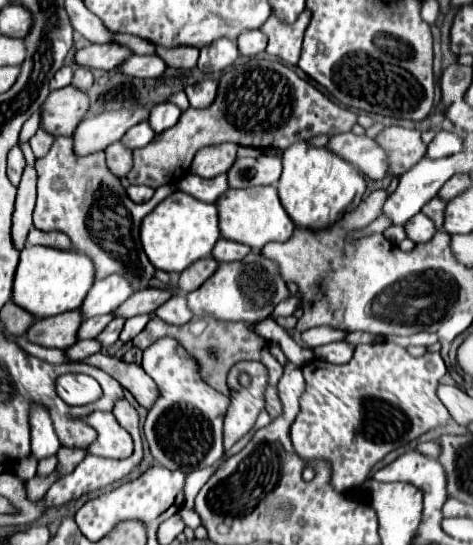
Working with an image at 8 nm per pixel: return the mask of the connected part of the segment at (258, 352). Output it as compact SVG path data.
M151 315L147 327L131 343L143 351L145 347L149 347L149 343L153 343L153 341L165 337L165 335L177 339L199 361L203 379L211 387L215 387L217 391L221 391L225 395L229 395L227 373L229 373L229 367L233 367L233 363L243 361L243 359L247 359L247 361L261 361L267 367L267 371L269 371L269 383L267 383L267 389L265 389L265 405L267 405L267 411L269 411L271 419L275 419L277 415L281 415L281 401L277 399L277 381L283 375L283 367L269 353L267 341L263 337L259 337L257 333L253 333L245 323L219 321L219 319L213 319L213 317L193 317L191 323L185 323L185 325L169 325L169 323L161 321L157 315Z

